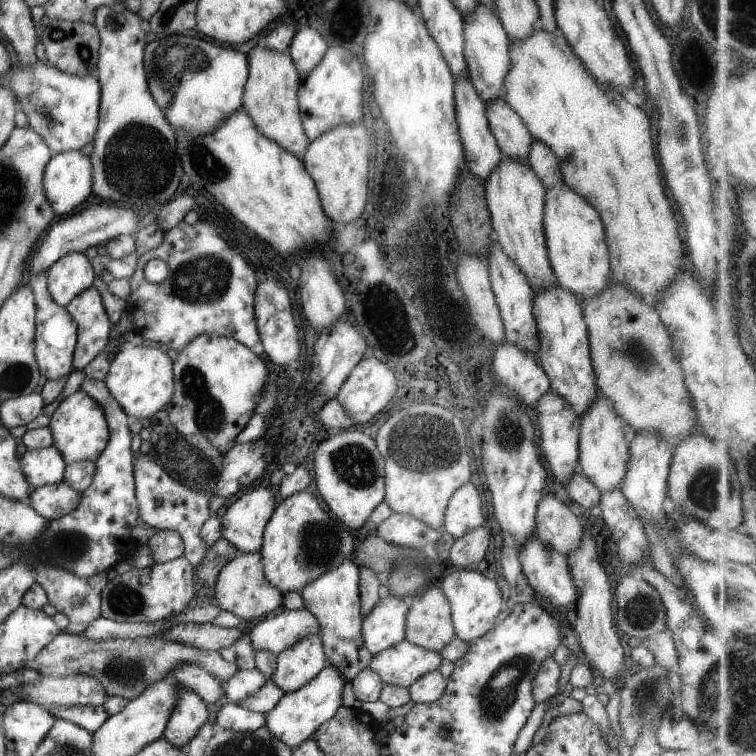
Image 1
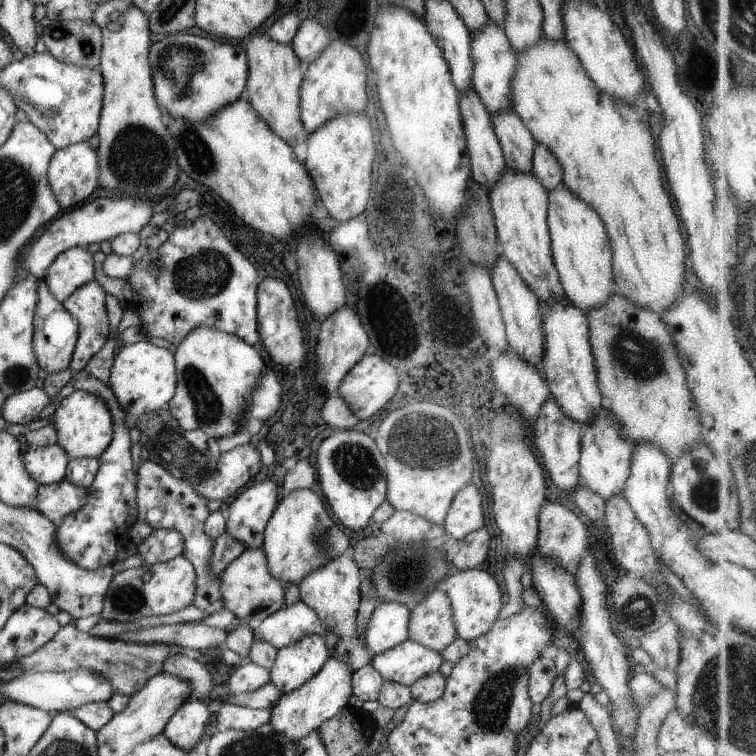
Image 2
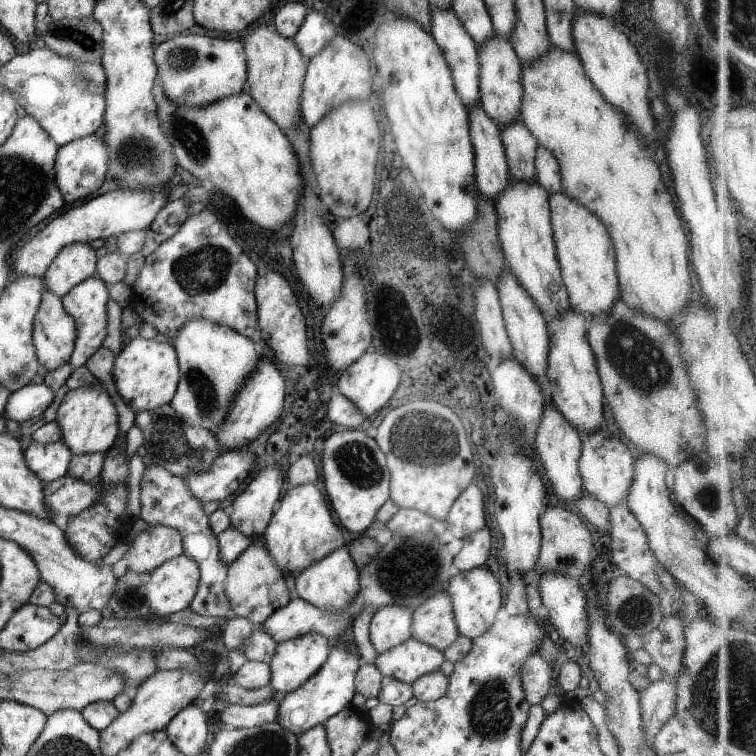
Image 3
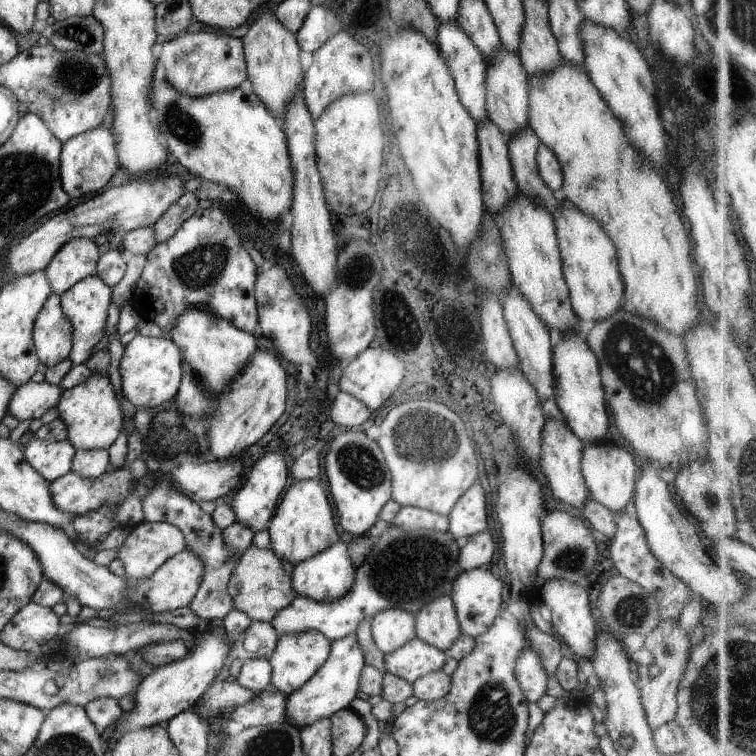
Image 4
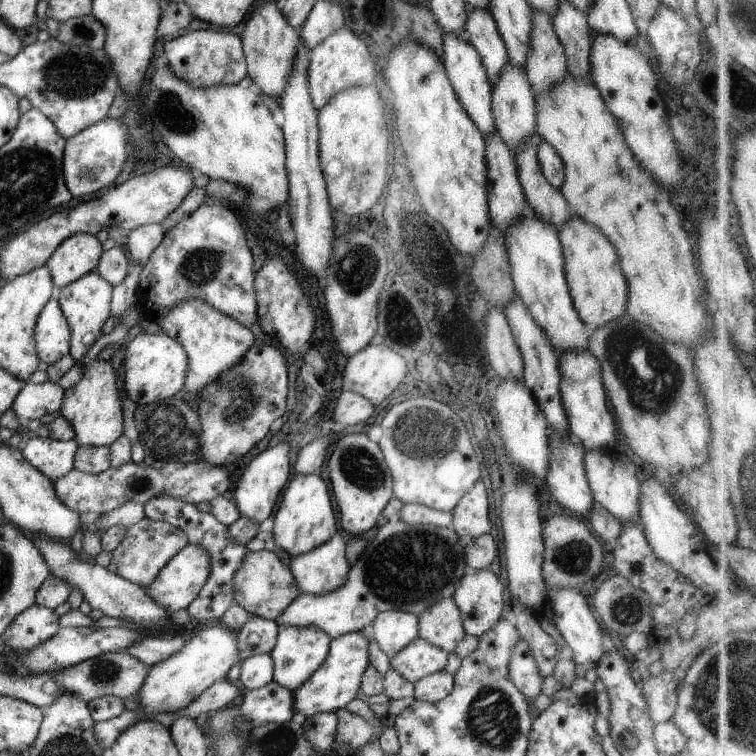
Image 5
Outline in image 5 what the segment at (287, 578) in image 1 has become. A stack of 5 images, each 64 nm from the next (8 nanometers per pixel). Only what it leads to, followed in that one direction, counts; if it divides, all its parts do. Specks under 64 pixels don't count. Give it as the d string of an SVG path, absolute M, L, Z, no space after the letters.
M319 474L293 475L284 486L282 494L269 530L273 534L275 544L283 552L287 552L290 558L321 546L336 535L335 512L333 512L331 496L329 496L327 484Z

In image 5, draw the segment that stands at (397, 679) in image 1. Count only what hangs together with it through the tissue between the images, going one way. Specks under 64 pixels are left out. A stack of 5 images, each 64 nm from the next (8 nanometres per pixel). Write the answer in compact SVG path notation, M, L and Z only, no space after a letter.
M415 637L389 659L389 666L407 682L414 683L425 675L443 671L447 656L448 652Z

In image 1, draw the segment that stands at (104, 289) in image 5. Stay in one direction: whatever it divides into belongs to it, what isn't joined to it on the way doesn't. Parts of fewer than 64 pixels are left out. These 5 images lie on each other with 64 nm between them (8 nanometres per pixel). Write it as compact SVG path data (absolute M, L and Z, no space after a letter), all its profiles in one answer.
M93 285L79 292L64 307L77 323L72 370L82 370L97 354L105 350L112 325L105 314L101 296Z

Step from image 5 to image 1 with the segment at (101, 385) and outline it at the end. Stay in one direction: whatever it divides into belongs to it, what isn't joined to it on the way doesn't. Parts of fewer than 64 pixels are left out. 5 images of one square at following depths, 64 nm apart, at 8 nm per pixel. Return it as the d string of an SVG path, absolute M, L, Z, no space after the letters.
M78 390L62 400L50 417L49 424L51 430L53 448L61 454L63 462L69 464L76 460L94 460L101 454L108 440L107 420L101 406L89 398L83 390Z

